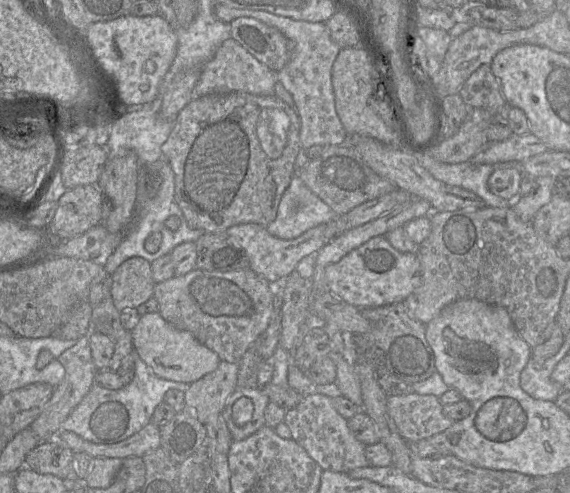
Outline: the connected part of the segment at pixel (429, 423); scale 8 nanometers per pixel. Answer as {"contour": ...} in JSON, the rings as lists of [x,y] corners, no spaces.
{"contour":[[[434,395],[390,396],[387,408],[400,436],[408,443],[429,439],[454,423],[444,414],[443,404]]]}

